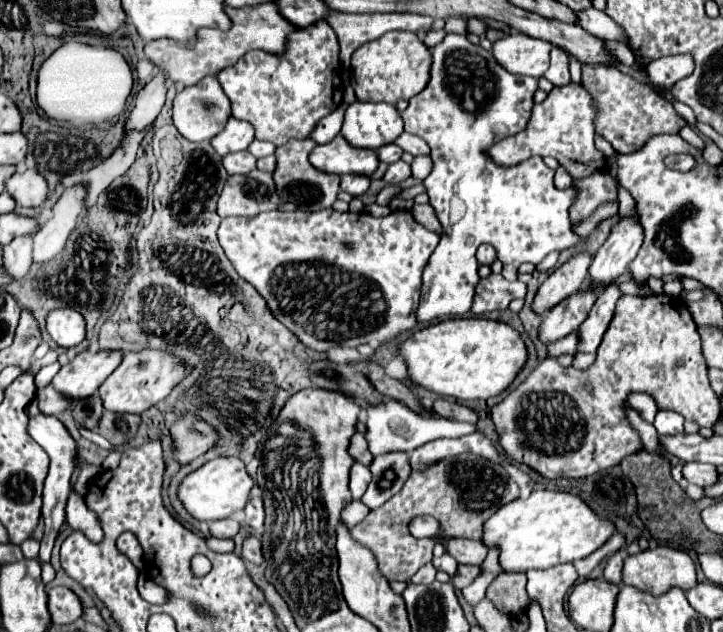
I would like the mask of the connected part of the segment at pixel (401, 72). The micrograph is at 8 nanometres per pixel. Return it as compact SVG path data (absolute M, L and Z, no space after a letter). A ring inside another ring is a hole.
M386 32L384 36L362 44L352 54L352 88L360 102L410 100L422 92L430 80L432 52L414 32Z

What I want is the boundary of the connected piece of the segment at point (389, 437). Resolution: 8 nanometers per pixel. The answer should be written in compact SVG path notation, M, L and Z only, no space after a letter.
M382 398L382 402L378 406L368 406L366 426L368 426L368 432L366 432L368 448L374 456L386 454L386 452L412 452L418 446L422 446L434 438L458 438L458 436L476 432L476 426L468 424L468 422L446 422L444 418L436 418L436 420L418 418L418 414L414 414L414 410L406 410L406 406L390 400L390 398Z

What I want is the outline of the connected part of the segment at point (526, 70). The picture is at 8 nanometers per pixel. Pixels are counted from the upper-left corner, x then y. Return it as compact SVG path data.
M526 34L504 36L492 46L492 54L504 70L532 78L540 78L548 70L550 50L552 44Z

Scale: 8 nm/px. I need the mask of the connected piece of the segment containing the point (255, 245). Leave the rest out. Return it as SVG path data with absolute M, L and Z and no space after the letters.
M326 208L318 212L272 210L254 218L226 218L218 228L218 240L238 274L266 298L274 316L306 346L326 352L334 344L378 346L416 326L422 270L440 236L418 224L410 212L374 218L368 212L342 214Z

